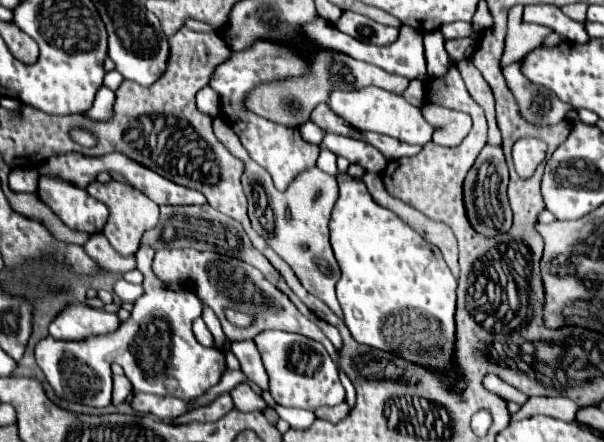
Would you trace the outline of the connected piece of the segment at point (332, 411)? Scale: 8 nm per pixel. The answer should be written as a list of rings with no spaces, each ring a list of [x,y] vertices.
[[[343,402],[343,404],[337,404],[337,406],[329,406],[329,408],[319,408],[319,410],[313,410],[313,414],[317,418],[323,418],[323,420],[329,420],[329,422],[339,422],[343,420],[347,414],[349,414],[349,404]]]

